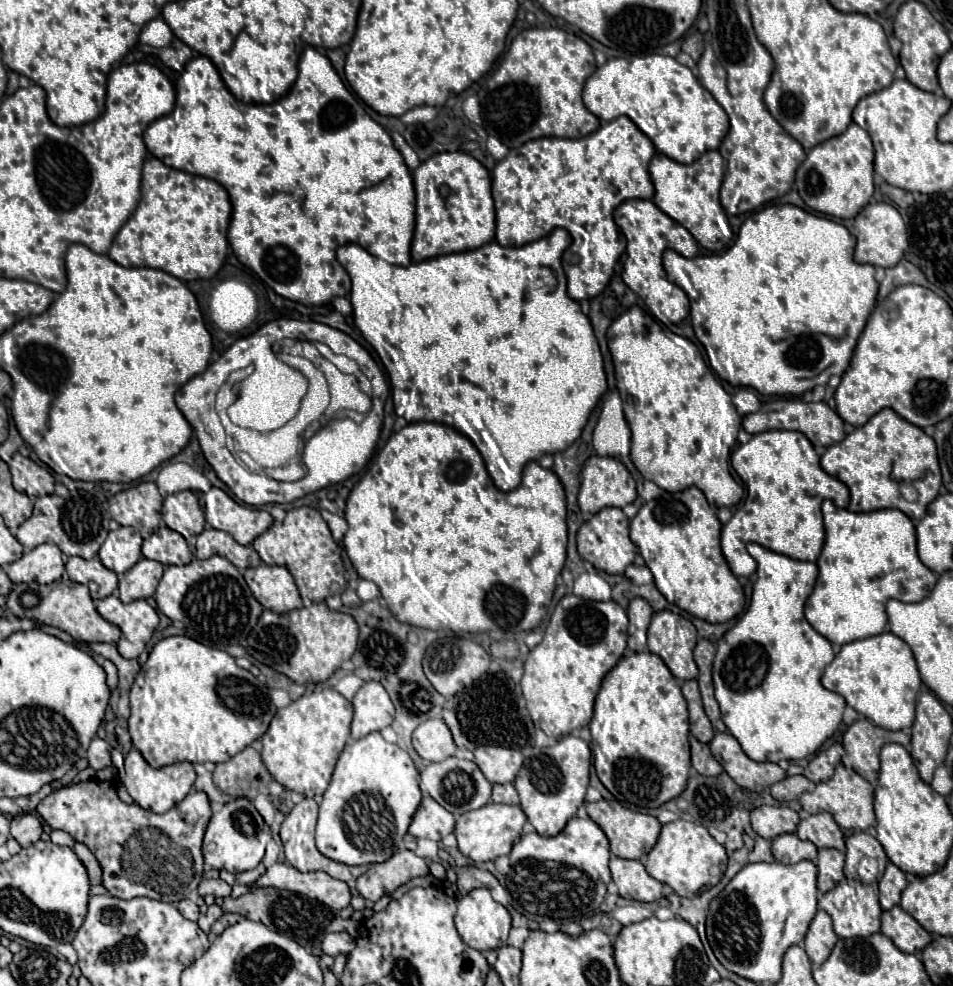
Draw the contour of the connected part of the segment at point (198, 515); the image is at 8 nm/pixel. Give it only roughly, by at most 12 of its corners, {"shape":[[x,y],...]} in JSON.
{"shape":[[191,491],[167,495],[161,517],[187,541],[205,527]]}

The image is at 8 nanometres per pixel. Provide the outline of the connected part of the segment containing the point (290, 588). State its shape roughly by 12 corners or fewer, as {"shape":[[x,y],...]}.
{"shape":[[261,563],[245,571],[257,601],[269,611],[303,607],[285,567]]}

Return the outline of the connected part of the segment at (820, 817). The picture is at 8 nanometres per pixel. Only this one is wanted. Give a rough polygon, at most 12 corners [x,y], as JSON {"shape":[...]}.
{"shape":[[831,813],[799,823],[797,835],[819,849],[845,851],[843,829]]}

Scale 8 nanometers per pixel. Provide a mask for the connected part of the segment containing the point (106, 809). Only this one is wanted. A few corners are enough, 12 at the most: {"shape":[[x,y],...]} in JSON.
{"shape":[[89,779],[37,805],[103,887],[177,903],[201,883],[209,799],[163,815]]}

